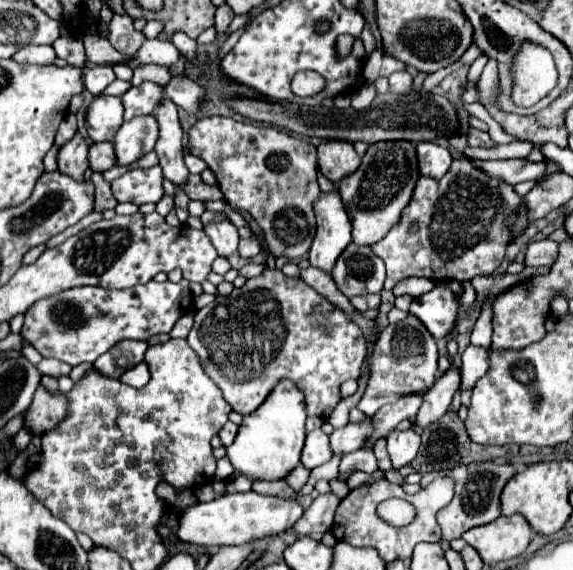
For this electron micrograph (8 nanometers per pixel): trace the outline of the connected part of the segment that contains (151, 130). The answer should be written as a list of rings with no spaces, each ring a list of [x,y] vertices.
[[[151,115],[125,121],[113,139],[117,165],[129,165],[141,155],[153,151],[157,135],[159,127]]]

